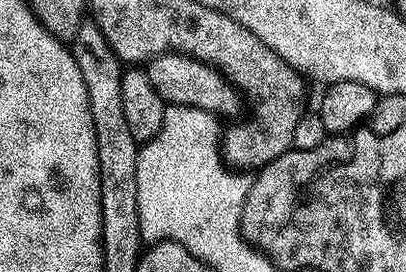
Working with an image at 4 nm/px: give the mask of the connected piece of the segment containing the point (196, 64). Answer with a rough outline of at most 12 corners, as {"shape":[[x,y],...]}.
{"shape":[[187,54],[143,69],[170,106],[232,119],[243,103],[217,69]]}

